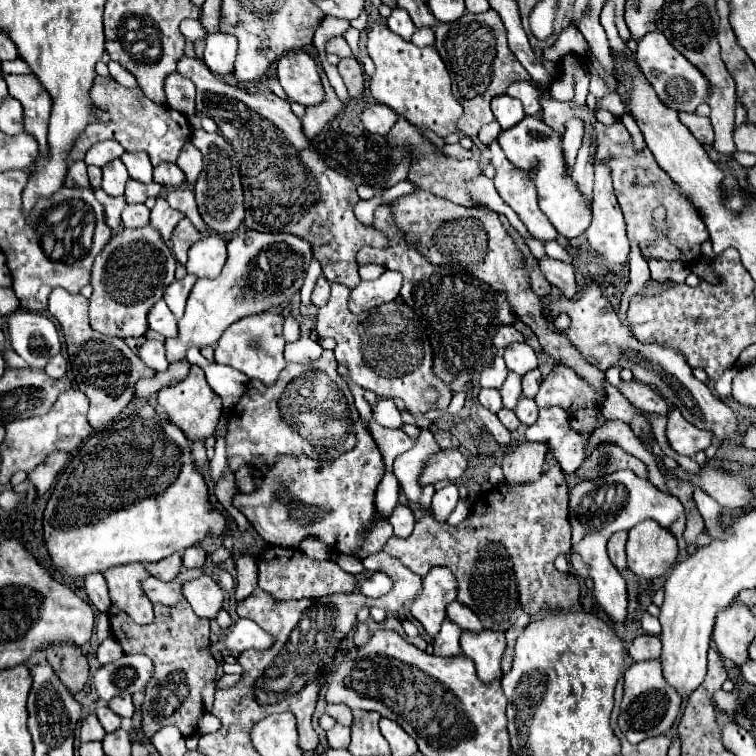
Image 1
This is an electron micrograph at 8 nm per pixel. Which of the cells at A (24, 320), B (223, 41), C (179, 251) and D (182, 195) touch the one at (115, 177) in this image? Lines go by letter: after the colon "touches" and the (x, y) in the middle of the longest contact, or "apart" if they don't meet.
A: apart
B: apart
C: apart
D: apart

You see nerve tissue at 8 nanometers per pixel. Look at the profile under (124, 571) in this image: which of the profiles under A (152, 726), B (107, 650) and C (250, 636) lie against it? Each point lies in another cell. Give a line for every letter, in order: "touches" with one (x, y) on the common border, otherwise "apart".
A: touches (131, 617)
B: apart
C: apart

